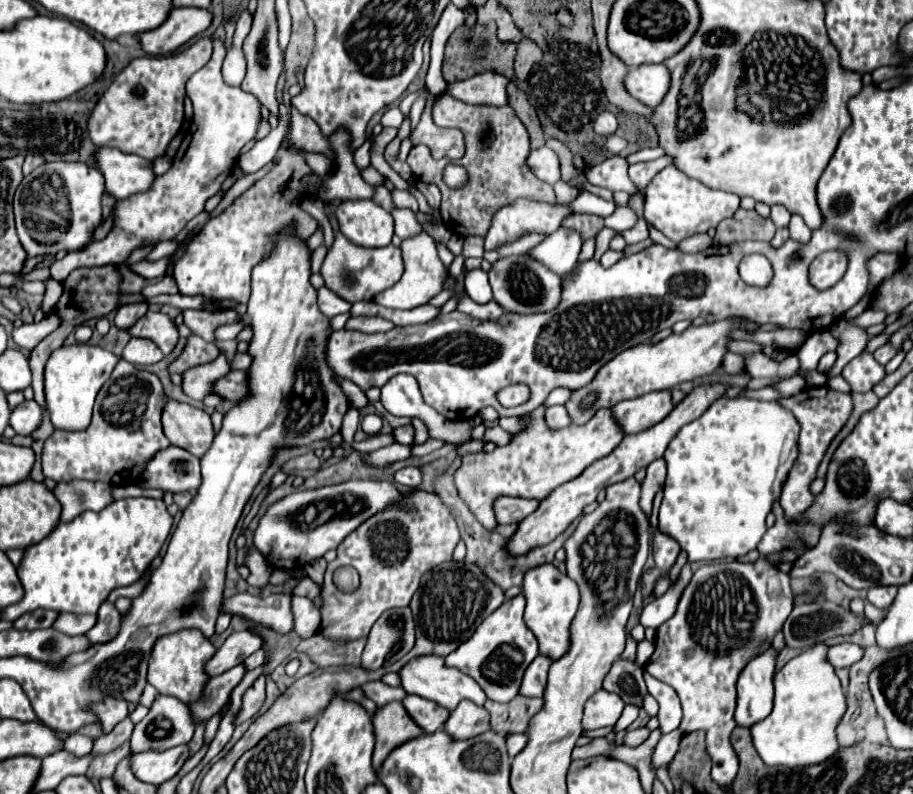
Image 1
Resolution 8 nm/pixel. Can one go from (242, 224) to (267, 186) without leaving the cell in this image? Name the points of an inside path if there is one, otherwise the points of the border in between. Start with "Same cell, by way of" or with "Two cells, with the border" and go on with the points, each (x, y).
Same cell, by way of (257, 203)

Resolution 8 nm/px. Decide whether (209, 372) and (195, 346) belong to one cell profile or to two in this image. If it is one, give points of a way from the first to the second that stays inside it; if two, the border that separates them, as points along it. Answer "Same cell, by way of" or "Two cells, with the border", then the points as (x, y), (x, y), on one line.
Two cells, with the border (181, 374), (190, 367), (213, 361), (217, 357), (219, 348)

